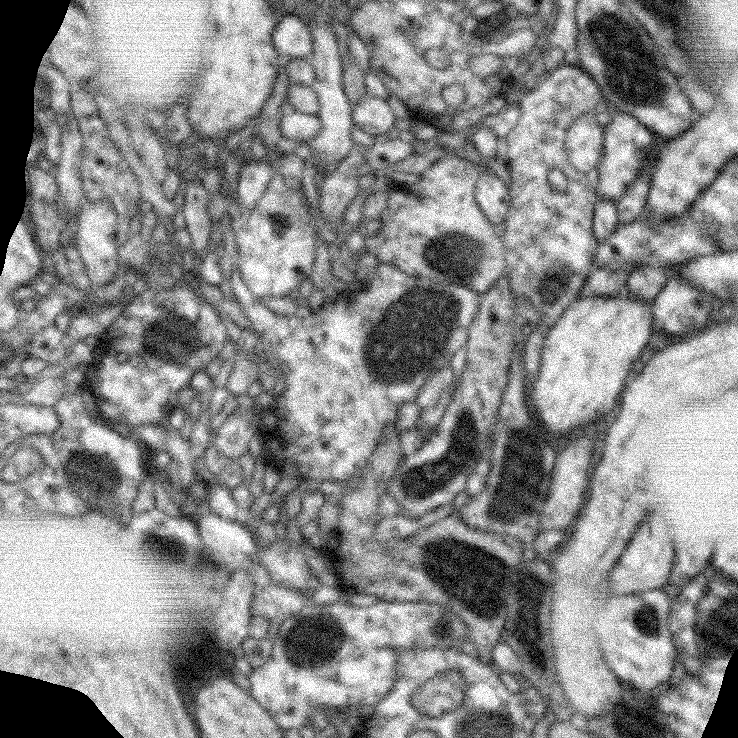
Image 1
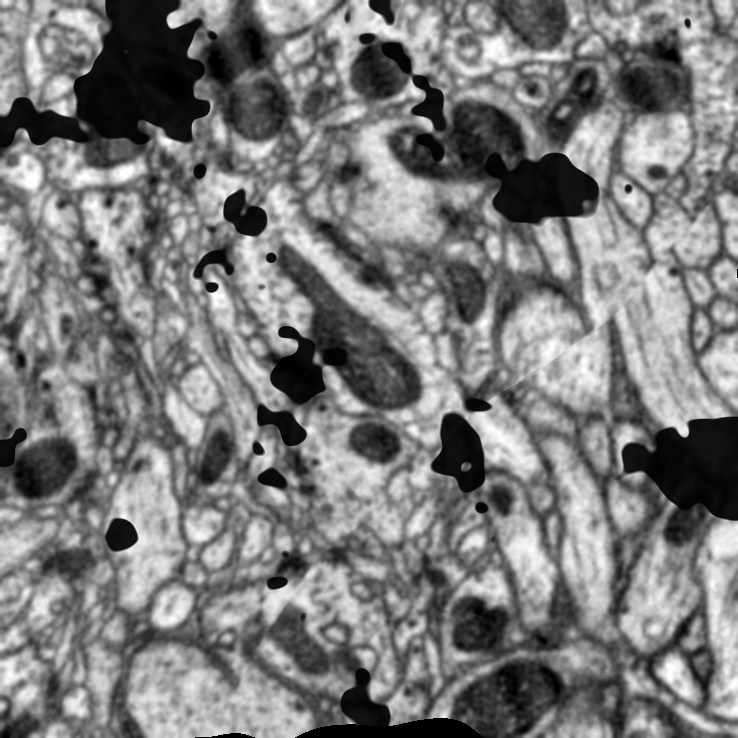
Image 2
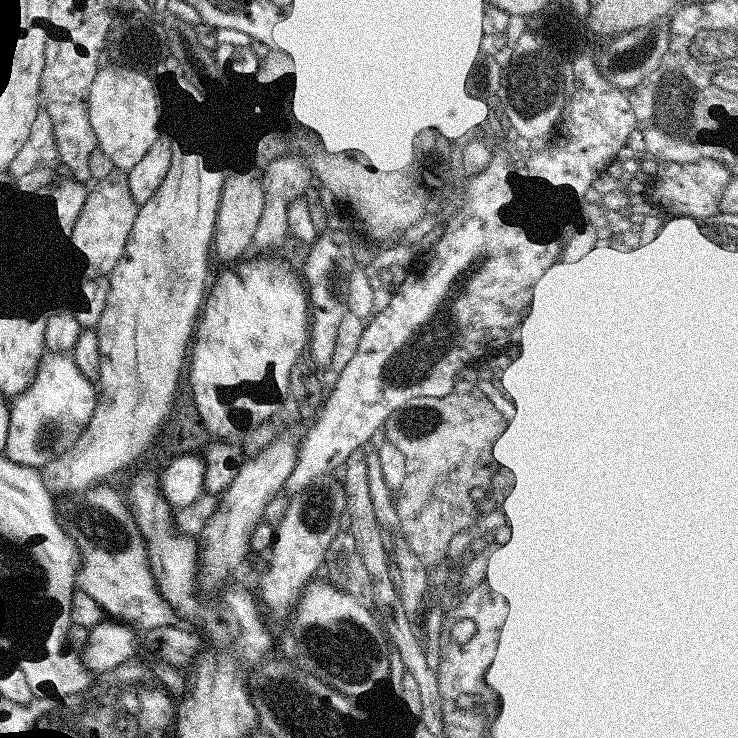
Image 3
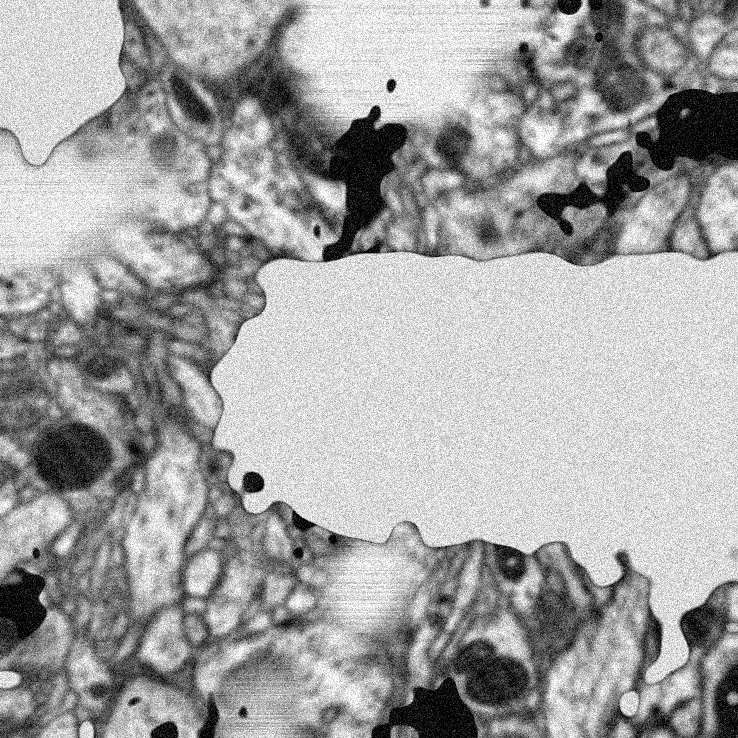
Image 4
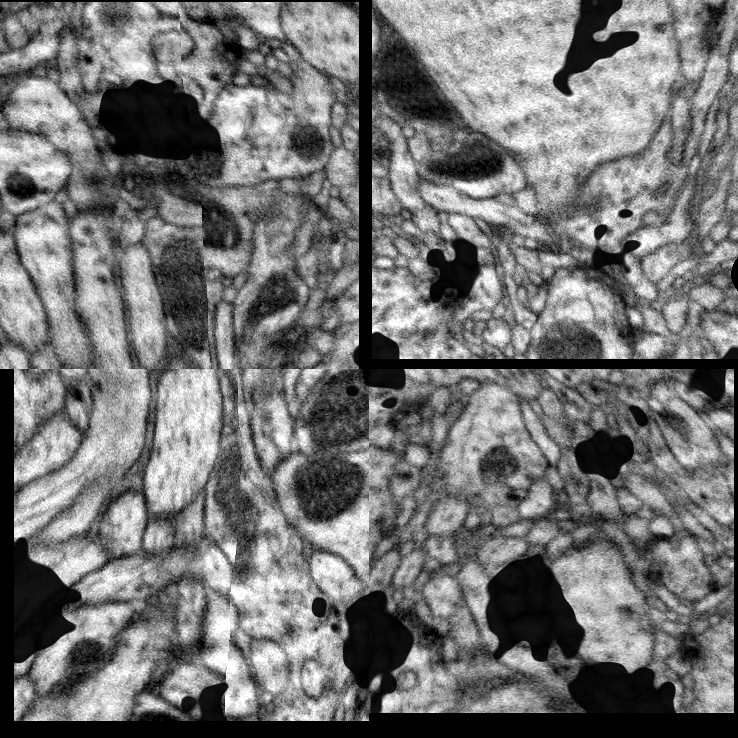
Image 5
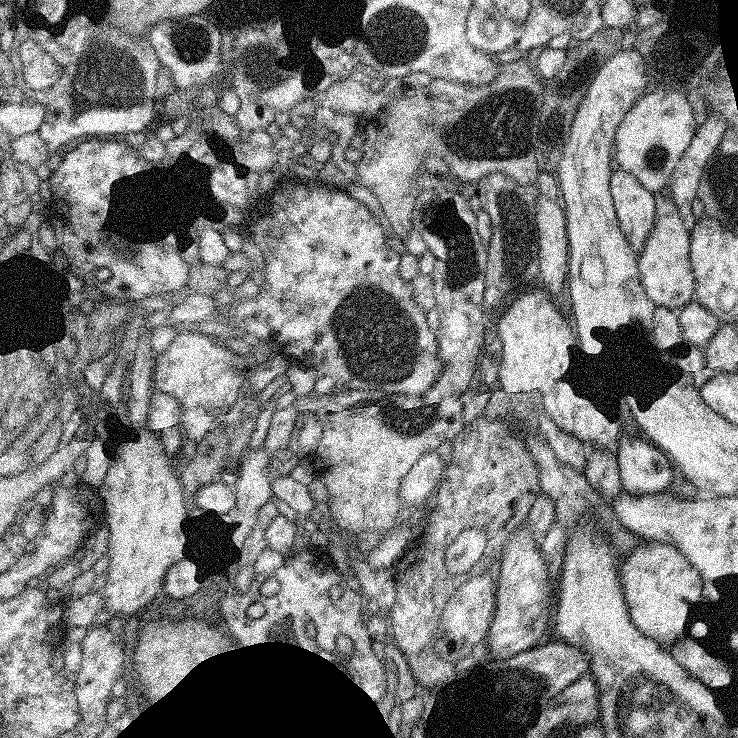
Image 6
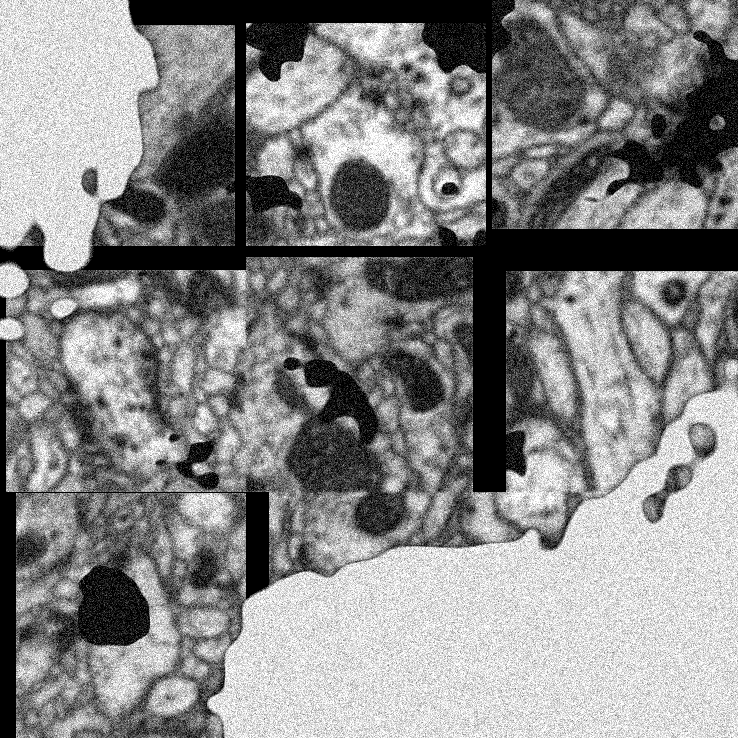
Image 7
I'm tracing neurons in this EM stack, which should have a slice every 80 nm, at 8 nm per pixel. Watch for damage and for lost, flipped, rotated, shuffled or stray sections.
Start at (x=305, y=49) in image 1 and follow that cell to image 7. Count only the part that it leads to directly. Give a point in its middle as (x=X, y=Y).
(x=173, y=694)

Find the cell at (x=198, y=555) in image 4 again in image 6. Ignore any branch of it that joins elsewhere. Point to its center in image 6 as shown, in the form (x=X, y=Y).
(x=217, y=497)

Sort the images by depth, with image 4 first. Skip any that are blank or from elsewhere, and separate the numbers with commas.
4, 3, 2, 7, 6, 1, 5

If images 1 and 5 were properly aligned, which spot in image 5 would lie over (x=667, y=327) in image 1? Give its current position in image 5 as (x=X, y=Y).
(x=137, y=487)

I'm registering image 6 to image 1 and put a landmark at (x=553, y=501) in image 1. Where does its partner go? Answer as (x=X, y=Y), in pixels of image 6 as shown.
(x=549, y=237)

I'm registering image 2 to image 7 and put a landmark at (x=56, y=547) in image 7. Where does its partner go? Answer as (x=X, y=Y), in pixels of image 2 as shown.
(x=77, y=463)

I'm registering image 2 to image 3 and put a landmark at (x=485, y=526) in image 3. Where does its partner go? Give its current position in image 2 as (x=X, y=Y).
(x=319, y=536)

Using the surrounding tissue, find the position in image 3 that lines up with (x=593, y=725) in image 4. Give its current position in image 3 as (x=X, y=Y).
(x=204, y=643)

